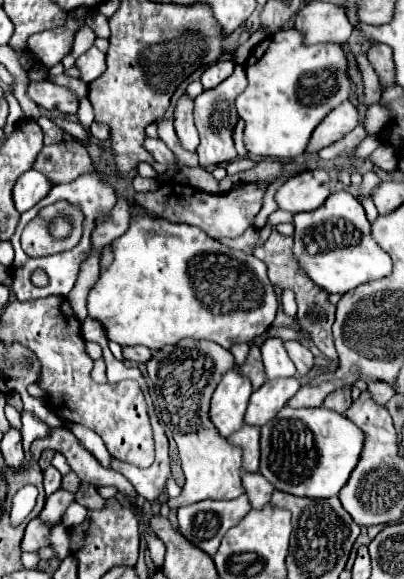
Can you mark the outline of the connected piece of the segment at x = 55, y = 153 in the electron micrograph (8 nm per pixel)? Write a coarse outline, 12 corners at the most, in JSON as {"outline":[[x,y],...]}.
{"outline":[[78,143],[46,145],[34,169],[52,183],[90,171],[90,155]]}

